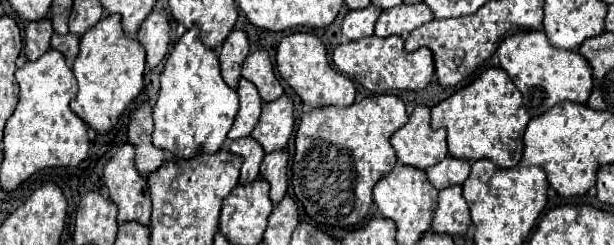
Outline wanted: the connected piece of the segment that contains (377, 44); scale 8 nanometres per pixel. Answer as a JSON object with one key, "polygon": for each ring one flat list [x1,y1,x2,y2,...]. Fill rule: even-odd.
{"polygon":[[371,35,359,41,337,45,333,51,333,63,343,75,353,77,371,93,387,93,395,89,397,91,421,91,429,85,433,71,435,71,433,53,427,47,407,53,403,49,403,39,399,35,387,37,387,39]]}

